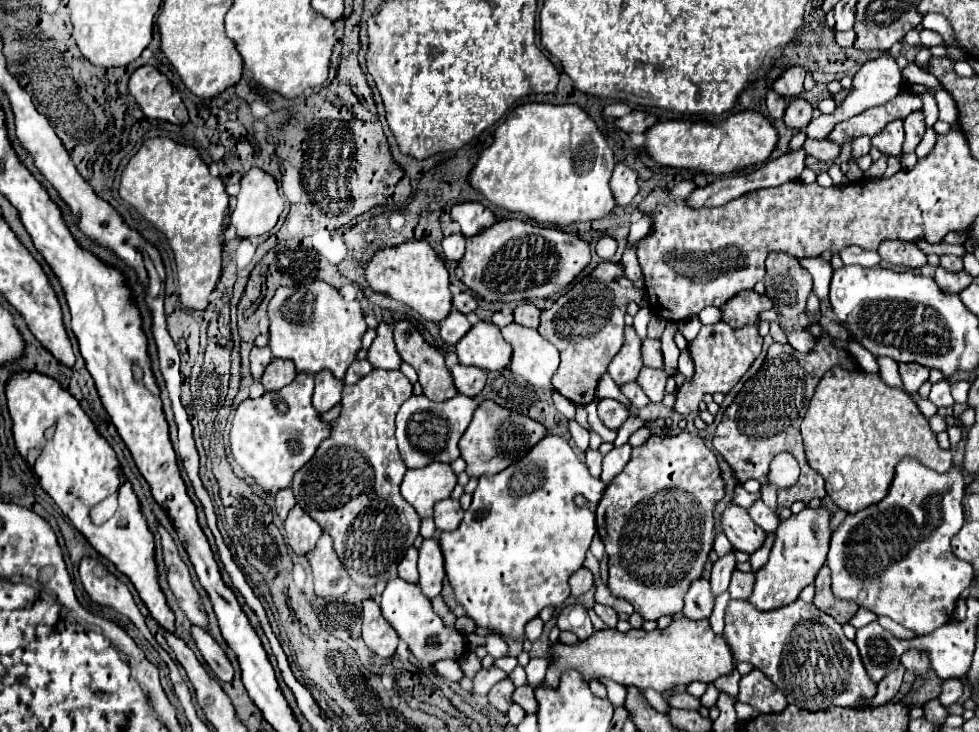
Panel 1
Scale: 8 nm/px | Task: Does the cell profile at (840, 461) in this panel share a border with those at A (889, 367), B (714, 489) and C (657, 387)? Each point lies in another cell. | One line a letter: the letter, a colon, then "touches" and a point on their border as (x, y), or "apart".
A: touches (891, 386)
B: apart
C: apart

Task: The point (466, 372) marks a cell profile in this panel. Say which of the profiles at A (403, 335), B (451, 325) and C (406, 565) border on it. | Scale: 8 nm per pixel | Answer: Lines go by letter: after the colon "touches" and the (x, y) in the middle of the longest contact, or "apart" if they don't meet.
A: touches (453, 381)
B: apart
C: apart

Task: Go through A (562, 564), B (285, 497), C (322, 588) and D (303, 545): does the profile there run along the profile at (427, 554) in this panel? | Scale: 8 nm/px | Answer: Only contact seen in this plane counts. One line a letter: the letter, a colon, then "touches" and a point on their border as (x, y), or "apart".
A: touches (442, 556)
B: apart
C: apart
D: apart

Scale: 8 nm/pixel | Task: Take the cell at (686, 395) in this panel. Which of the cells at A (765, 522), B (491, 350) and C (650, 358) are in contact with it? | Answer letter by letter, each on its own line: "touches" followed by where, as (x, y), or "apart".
A: apart
B: apart
C: apart

